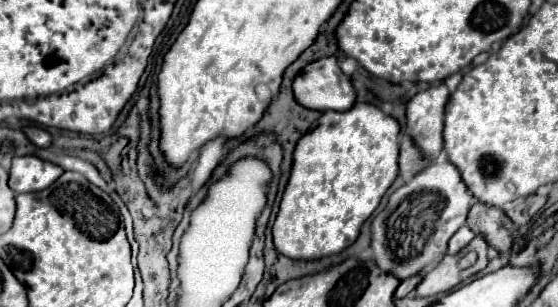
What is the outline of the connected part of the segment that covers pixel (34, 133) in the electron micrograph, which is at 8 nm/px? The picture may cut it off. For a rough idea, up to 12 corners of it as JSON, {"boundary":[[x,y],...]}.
{"boundary":[[37,125],[23,127],[35,147],[49,147],[51,135]]}

